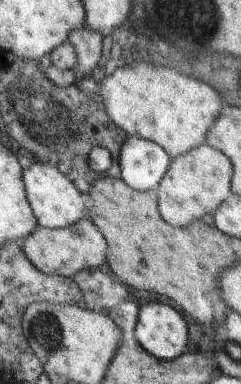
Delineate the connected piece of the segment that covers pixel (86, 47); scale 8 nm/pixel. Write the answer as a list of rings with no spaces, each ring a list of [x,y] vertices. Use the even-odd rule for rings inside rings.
[[[84,25],[82,28],[70,31],[68,40],[74,45],[76,51],[78,75],[91,75],[91,71],[97,67],[101,57],[102,35]]]

